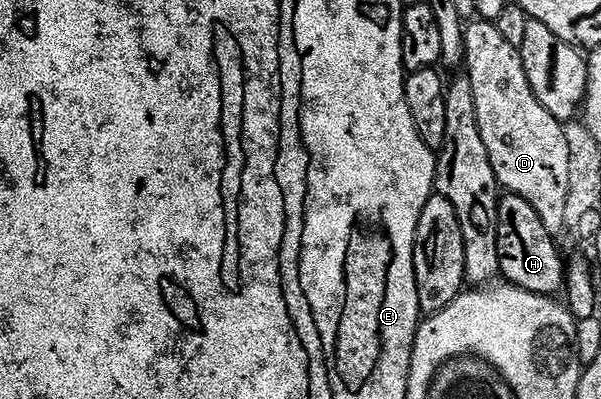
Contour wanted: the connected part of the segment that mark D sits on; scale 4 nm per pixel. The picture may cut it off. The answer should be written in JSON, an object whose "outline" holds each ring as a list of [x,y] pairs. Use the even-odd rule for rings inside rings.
{"outline":[[[469,22],[466,24],[464,30],[464,45],[466,47],[466,62],[465,62],[465,72],[471,78],[471,95],[470,98],[473,100],[473,110],[476,113],[476,121],[478,123],[478,138],[481,143],[484,143],[487,153],[485,153],[486,160],[489,161],[494,177],[498,186],[510,195],[519,196],[530,203],[535,211],[537,211],[541,221],[543,221],[543,226],[545,229],[552,233],[558,233],[558,231],[567,231],[573,225],[573,219],[570,215],[567,205],[567,145],[565,145],[564,138],[564,126],[560,123],[560,120],[557,120],[546,108],[542,106],[536,99],[534,93],[531,91],[531,83],[527,79],[527,70],[523,68],[523,57],[520,51],[520,48],[514,47],[505,41],[505,37],[501,35],[499,31],[491,31],[491,28],[495,25],[493,22],[489,27],[473,27]]]}

